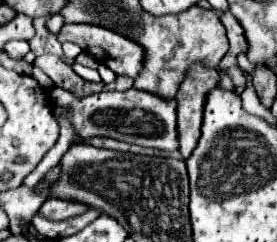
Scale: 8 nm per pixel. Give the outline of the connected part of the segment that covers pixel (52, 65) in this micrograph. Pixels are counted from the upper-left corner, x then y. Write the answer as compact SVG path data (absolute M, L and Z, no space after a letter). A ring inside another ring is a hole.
M47 54L36 57L34 61L50 79L55 87L66 89L70 93L74 93L76 97L86 97L92 93L100 93L100 91L128 91L132 87L132 79L130 77L116 77L112 83L88 83L81 77L78 77L70 65L61 60L61 58Z

